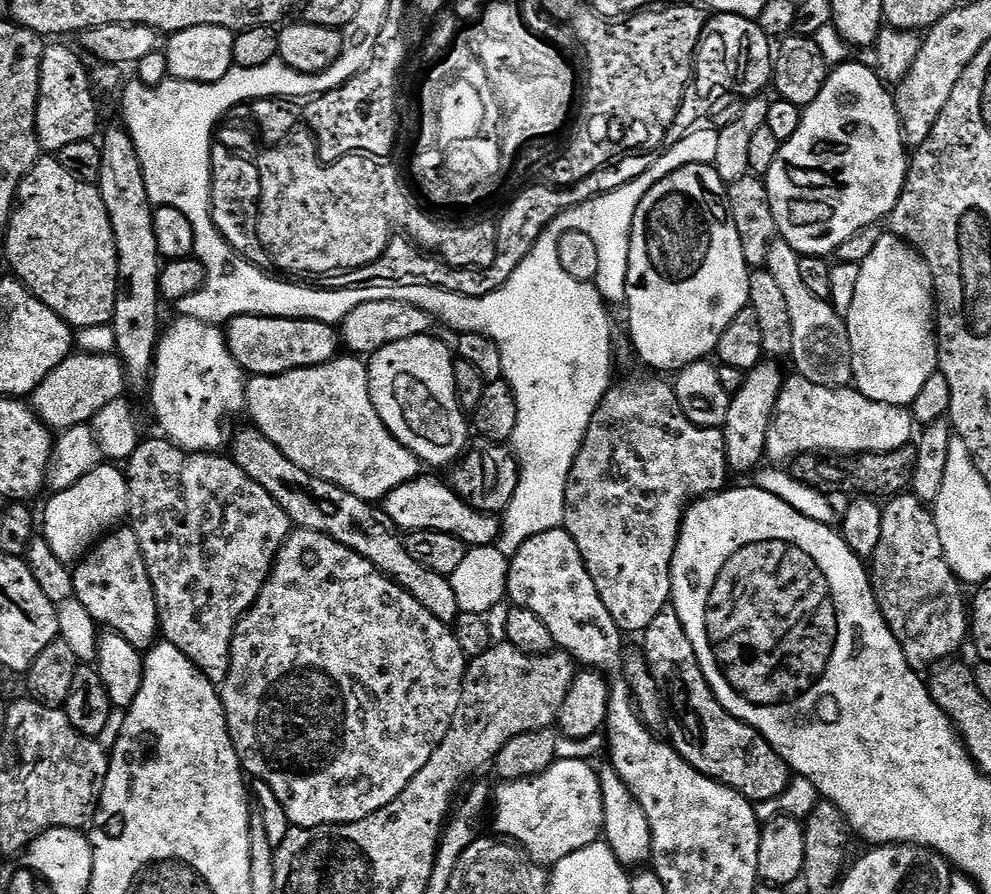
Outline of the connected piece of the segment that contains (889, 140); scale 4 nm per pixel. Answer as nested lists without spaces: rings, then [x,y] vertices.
[[[840,64],[837,68],[835,65],[829,71],[828,80],[822,86],[822,94],[818,94],[818,98],[814,98],[814,102],[803,109],[798,130],[794,130],[794,138],[781,143],[778,154],[768,171],[766,183],[768,197],[770,198],[770,210],[774,214],[774,222],[776,223],[776,231],[795,252],[800,253],[801,257],[827,257],[829,254],[835,253],[836,248],[842,246],[842,242],[846,242],[851,236],[861,232],[863,228],[879,225],[881,223],[879,220],[883,216],[884,219],[891,217],[894,206],[904,189],[904,179],[908,176],[910,156],[906,151],[904,135],[900,129],[896,102],[893,93],[886,87],[885,81],[881,80],[869,65],[868,68],[864,64]]]

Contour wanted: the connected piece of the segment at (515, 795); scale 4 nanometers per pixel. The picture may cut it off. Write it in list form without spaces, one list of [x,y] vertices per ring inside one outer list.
[[[558,758],[541,776],[510,780],[499,786],[494,792],[496,828],[501,832],[497,833],[519,845],[535,863],[554,866],[566,854],[601,839],[604,811],[600,777],[586,761]]]

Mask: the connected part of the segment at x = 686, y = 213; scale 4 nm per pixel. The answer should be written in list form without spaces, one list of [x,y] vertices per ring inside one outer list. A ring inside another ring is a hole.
[[[691,164],[674,170],[662,182],[658,182],[642,198],[638,210],[632,219],[632,237],[629,248],[629,268],[625,282],[622,285],[624,296],[628,299],[628,332],[632,335],[632,348],[640,355],[644,364],[657,368],[657,373],[675,374],[680,369],[696,364],[699,360],[711,357],[718,346],[718,338],[722,338],[722,330],[730,326],[730,322],[743,308],[749,307],[748,295],[750,294],[750,269],[746,258],[742,254],[742,242],[738,238],[738,230],[734,226],[732,217],[728,215],[726,203],[726,185],[724,179],[716,173],[711,164]]]

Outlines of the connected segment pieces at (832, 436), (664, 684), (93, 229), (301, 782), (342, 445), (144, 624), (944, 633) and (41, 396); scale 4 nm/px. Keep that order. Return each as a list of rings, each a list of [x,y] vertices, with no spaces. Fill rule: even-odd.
[[[792,374],[785,379],[784,389],[776,395],[776,403],[772,405],[764,450],[767,459],[776,466],[783,465],[783,460],[813,454],[831,454],[836,458],[884,455],[903,451],[915,434],[912,414],[907,407],[874,402],[852,386],[827,388]]]
[[[671,606],[663,608],[658,618],[654,618],[654,622],[650,622],[650,626],[644,629],[642,639],[644,639],[642,653],[648,664],[649,674],[666,705],[670,728],[676,731],[676,737],[671,737],[670,743],[677,754],[690,766],[694,766],[694,770],[709,776],[712,780],[717,780],[719,784],[725,784],[735,792],[742,793],[750,801],[773,800],[783,794],[790,783],[790,769],[787,762],[749,724],[743,724],[738,718],[731,716],[716,701],[698,666],[694,646],[690,646],[690,638],[684,633],[676,609]]]
[[[41,158],[26,174],[16,199],[6,225],[8,233],[4,236],[4,252],[12,267],[11,275],[21,280],[73,329],[111,324],[118,290],[118,250],[99,187],[66,170],[56,158]]]
[[[296,528],[289,532],[287,542],[280,547],[268,581],[262,586],[255,604],[238,622],[232,639],[230,670],[219,685],[220,701],[224,703],[224,717],[232,745],[240,759],[240,767],[252,780],[261,780],[274,790],[286,818],[297,828],[322,827],[327,824],[350,824],[374,814],[387,803],[393,802],[407,783],[430,760],[437,744],[446,738],[460,701],[460,687],[464,685],[466,657],[458,646],[456,633],[443,624],[418,598],[382,575],[369,560],[362,558],[353,548],[342,546],[334,538],[309,528]]]
[[[340,354],[322,366],[299,368],[277,376],[253,376],[247,381],[244,398],[247,415],[252,415],[251,423],[256,431],[270,438],[270,442],[274,442],[274,446],[278,446],[278,450],[282,450],[282,454],[294,462],[294,466],[302,466],[302,470],[317,480],[337,484],[358,498],[369,502],[383,501],[390,490],[421,475],[420,459],[406,450],[406,446],[402,446],[394,434],[390,434],[378,410],[374,410],[374,402],[370,398],[368,365],[355,354]]]
[[[120,526],[96,541],[71,569],[73,597],[86,606],[90,617],[109,632],[116,632],[130,646],[147,650],[161,635],[158,602],[138,534],[130,526]]]
[[[901,494],[891,497],[883,510],[882,538],[870,561],[872,593],[909,666],[931,669],[955,657],[952,655],[966,644],[970,608],[960,593],[960,581],[946,562],[941,525],[932,521],[925,503],[913,494]]]
[[[74,352],[59,363],[30,394],[30,406],[36,416],[53,431],[63,432],[80,424],[91,423],[103,406],[123,397],[127,372],[113,353],[90,355]]]

